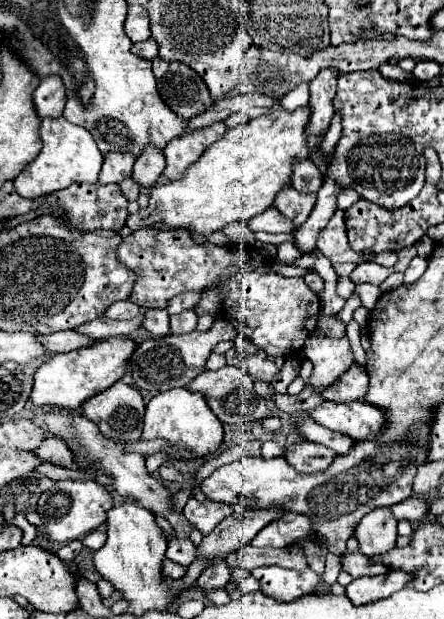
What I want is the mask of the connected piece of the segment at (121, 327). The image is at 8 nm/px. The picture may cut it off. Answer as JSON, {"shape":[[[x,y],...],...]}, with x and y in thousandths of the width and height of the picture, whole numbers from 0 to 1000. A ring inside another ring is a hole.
{"shape":[[[327,499],[313,502],[309,512],[300,515],[286,515],[286,519],[255,519],[245,512],[223,512],[214,519],[200,519],[200,522],[187,522],[178,528],[178,538],[191,538],[200,544],[214,544],[214,548],[241,548],[241,544],[286,544],[295,541],[300,535],[309,535],[318,525],[322,525],[322,515],[327,515]]]}

